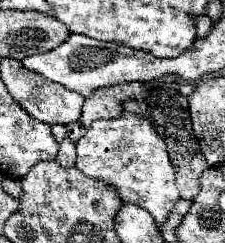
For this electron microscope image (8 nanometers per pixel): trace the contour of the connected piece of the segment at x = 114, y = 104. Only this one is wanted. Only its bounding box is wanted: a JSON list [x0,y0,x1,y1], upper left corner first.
[81,83,149,127]

